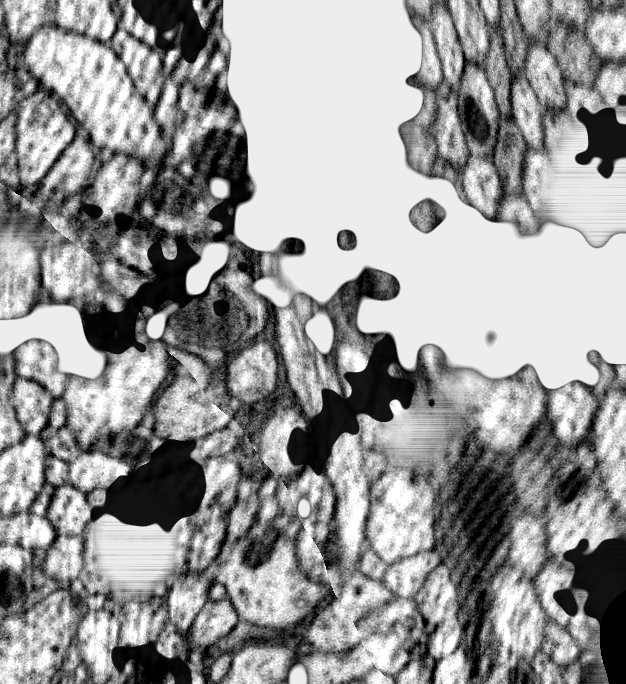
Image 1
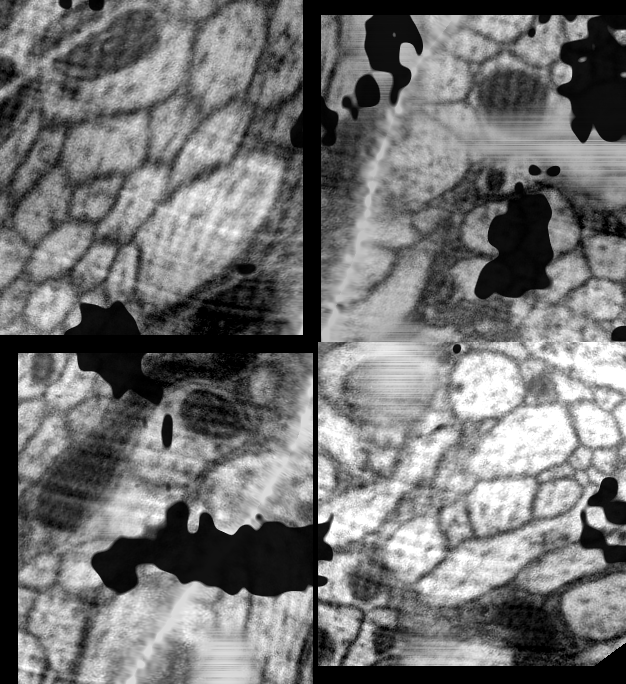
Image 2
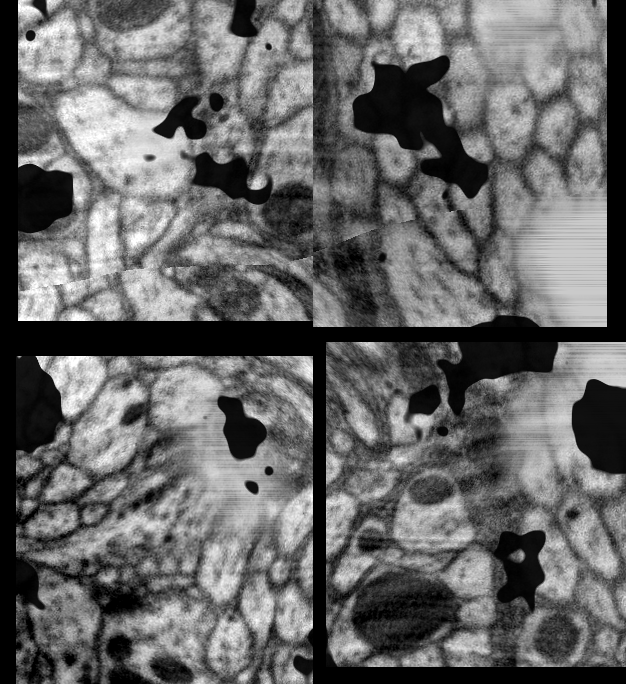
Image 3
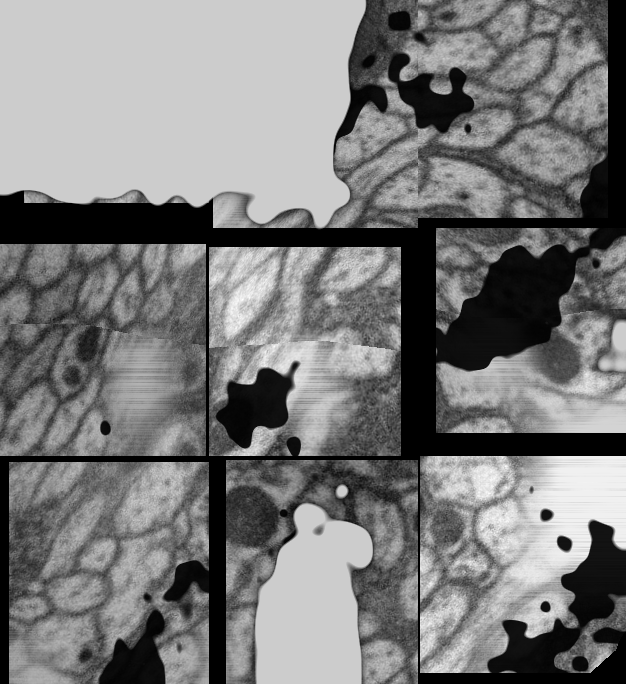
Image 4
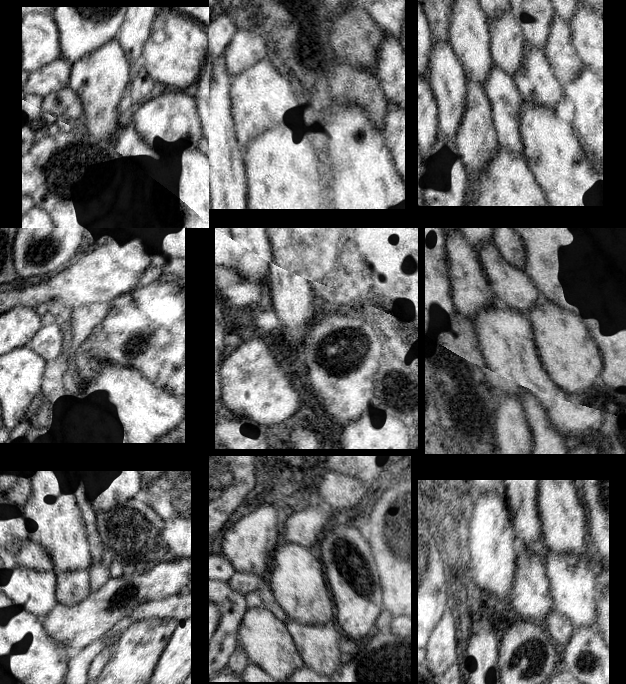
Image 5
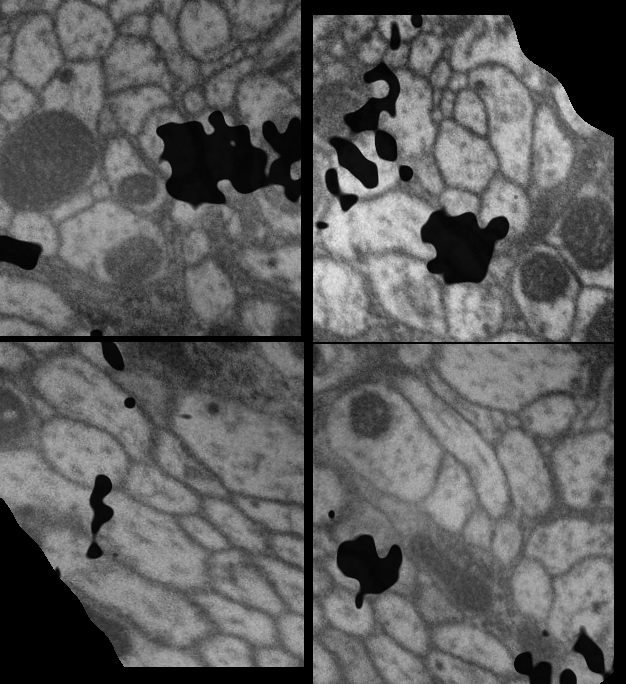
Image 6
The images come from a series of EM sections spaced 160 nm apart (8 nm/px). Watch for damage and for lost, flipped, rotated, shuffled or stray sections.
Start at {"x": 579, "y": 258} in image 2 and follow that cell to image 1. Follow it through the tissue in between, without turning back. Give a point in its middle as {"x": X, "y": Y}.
{"x": 242, "y": 516}

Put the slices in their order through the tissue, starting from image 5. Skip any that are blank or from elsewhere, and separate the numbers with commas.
5, 6, 3, 2, 1, 4

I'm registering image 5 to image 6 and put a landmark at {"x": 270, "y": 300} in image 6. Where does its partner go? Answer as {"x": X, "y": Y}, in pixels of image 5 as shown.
{"x": 329, "y": 388}

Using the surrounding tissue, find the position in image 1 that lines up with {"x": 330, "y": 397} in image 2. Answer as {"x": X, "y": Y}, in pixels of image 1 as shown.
{"x": 232, "y": 282}

